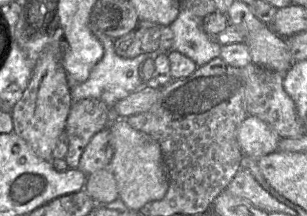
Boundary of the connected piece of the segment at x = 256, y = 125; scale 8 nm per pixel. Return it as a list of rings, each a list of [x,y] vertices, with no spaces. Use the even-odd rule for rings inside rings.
[[[248,116],[237,131],[237,140],[243,155],[255,160],[275,152],[280,139],[269,125],[255,116]]]

